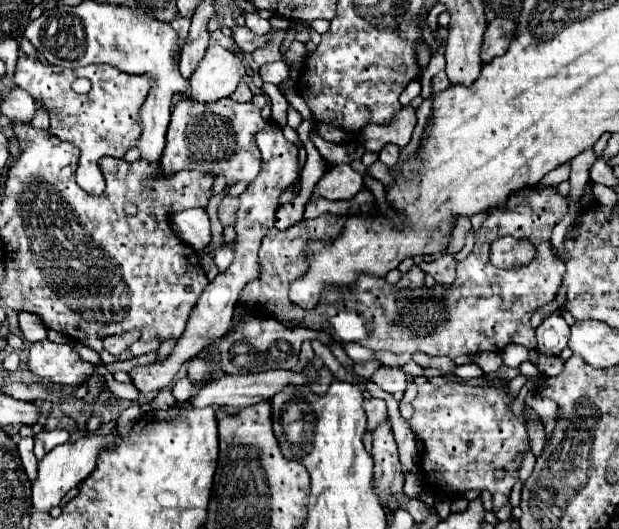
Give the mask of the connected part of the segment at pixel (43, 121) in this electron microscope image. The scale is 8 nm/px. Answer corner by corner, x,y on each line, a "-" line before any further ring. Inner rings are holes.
37,104
37,116
33,118
33,124
31,124
35,130
45,130
49,132
49,114
47,110
43,110
41,104

